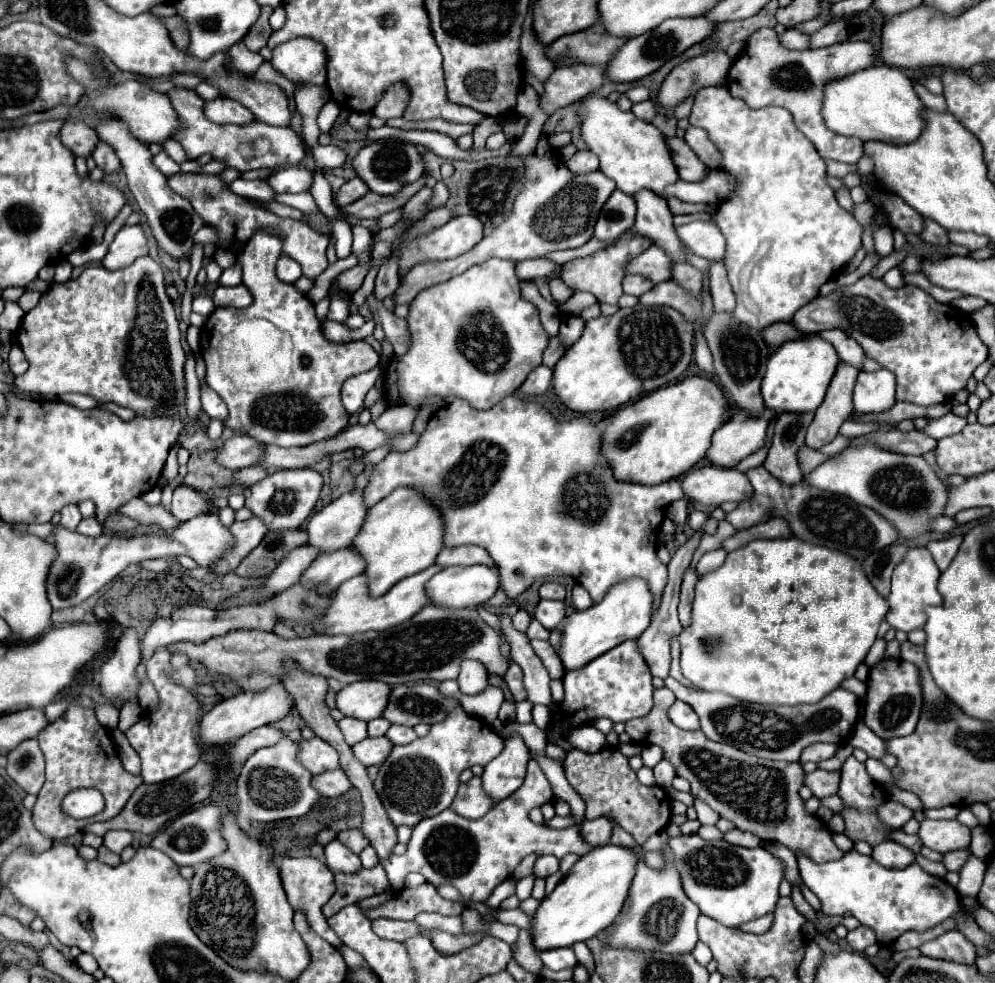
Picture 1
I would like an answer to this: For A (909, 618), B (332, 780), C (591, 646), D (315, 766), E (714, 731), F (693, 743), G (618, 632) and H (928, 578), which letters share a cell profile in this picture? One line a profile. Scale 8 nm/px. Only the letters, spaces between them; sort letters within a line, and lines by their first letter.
A H
B
C G
D
E
F

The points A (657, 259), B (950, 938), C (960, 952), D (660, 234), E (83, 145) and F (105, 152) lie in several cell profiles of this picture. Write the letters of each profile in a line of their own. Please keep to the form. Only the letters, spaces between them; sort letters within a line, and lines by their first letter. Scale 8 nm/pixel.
A
B C
D
E
F

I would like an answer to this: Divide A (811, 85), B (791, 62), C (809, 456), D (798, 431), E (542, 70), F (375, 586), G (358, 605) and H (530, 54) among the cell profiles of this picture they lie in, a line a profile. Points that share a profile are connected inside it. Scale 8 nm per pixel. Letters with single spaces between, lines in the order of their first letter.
A B
C
D
E H
F
G

